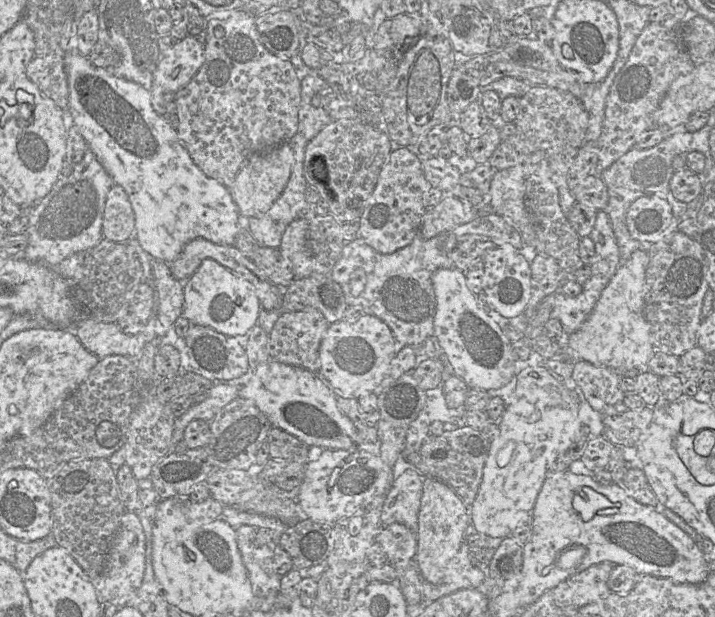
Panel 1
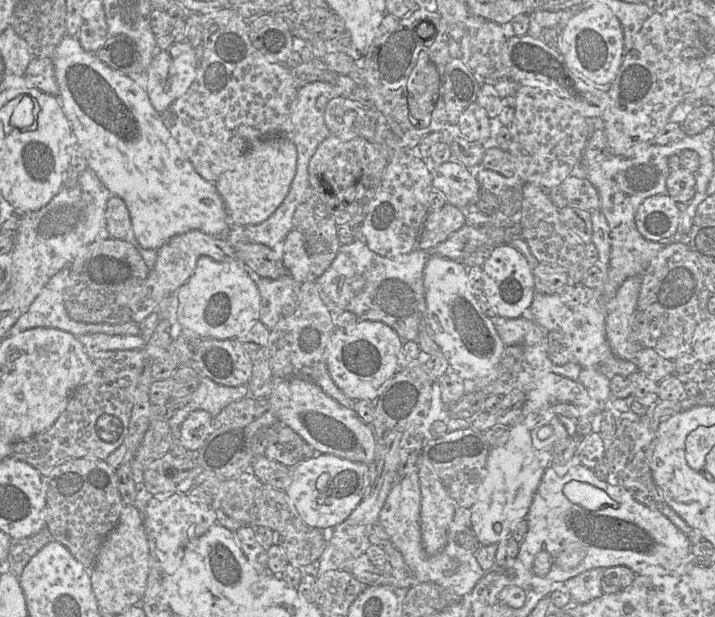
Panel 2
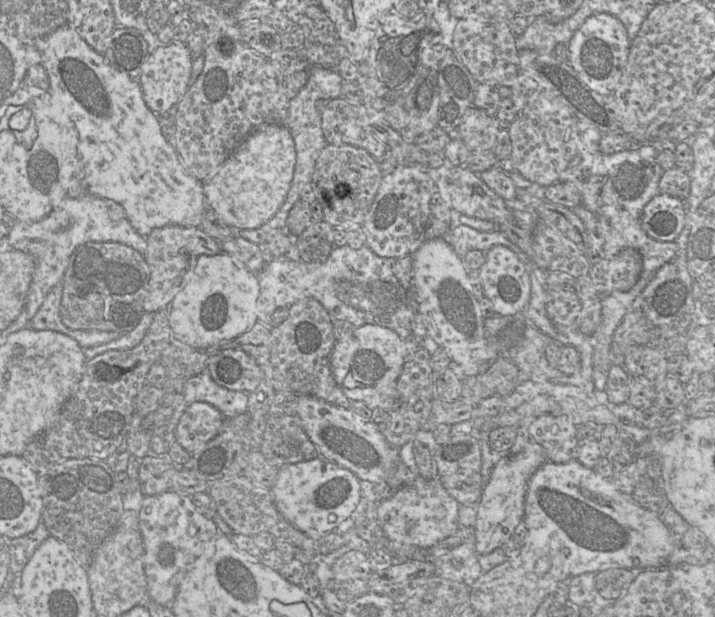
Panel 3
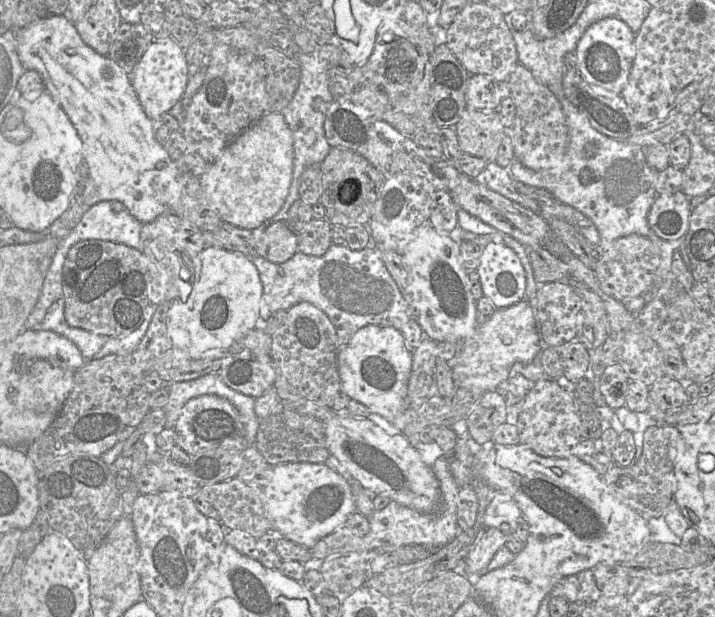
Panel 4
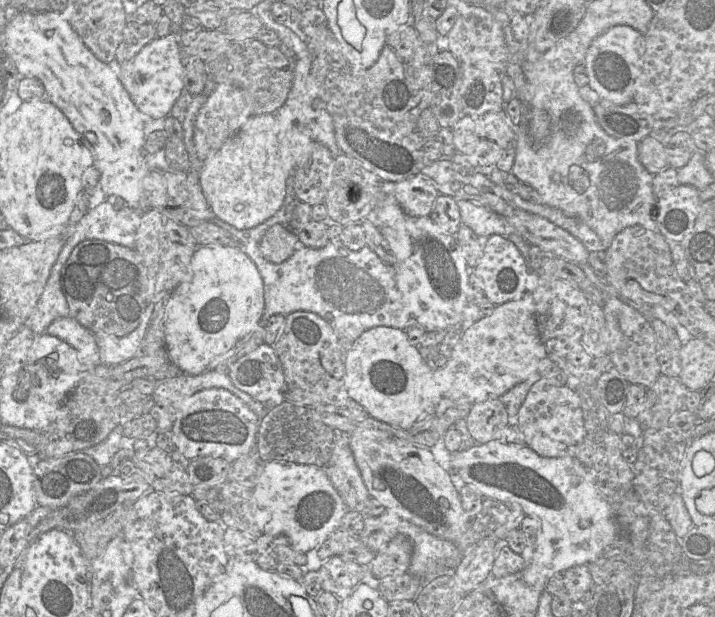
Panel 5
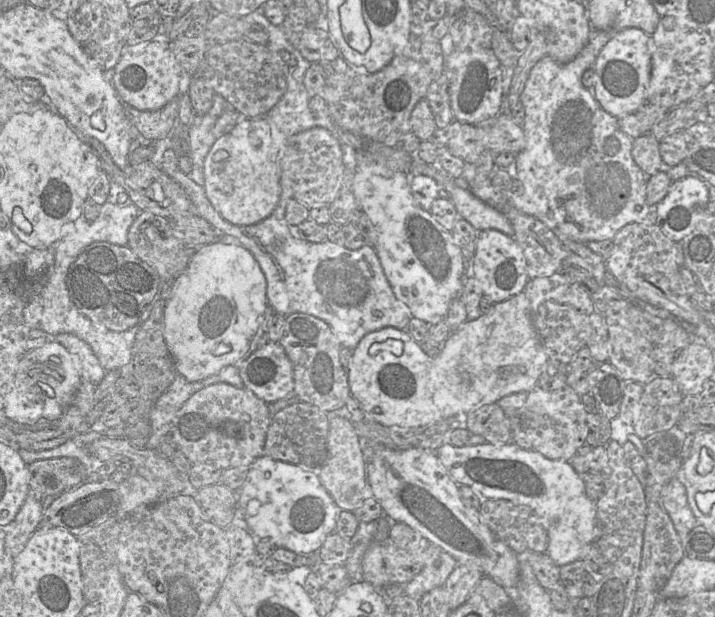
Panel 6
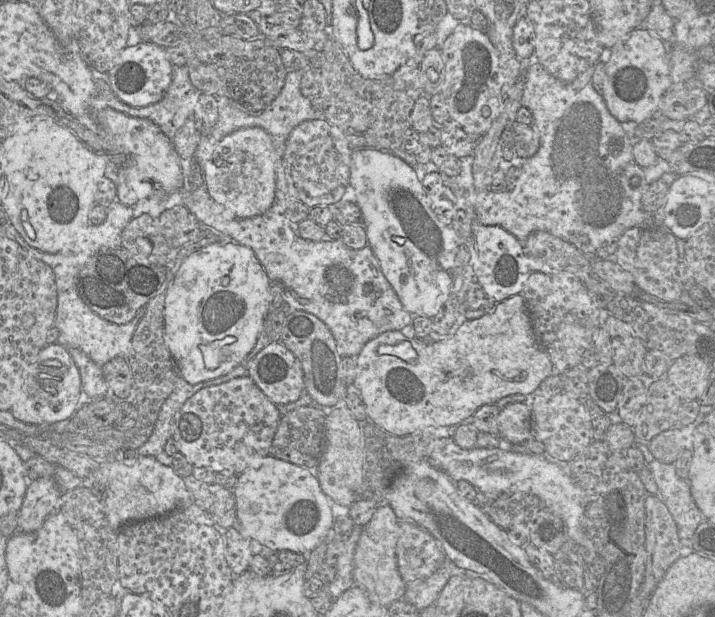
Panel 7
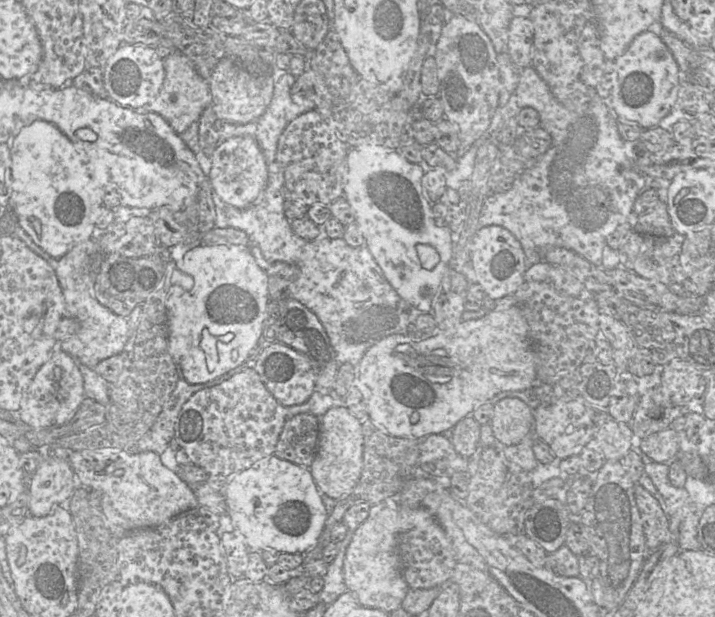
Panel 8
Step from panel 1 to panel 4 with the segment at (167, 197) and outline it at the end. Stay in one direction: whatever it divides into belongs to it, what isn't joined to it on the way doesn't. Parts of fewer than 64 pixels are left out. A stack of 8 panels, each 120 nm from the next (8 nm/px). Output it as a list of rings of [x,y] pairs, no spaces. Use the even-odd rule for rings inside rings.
[[[63,15],[51,16],[42,19],[16,33],[16,46],[19,58],[26,70],[36,70],[43,77],[46,91],[51,95],[51,97],[60,105],[60,107],[65,111],[68,118],[72,122],[73,126],[76,128],[79,137],[83,144],[83,158],[86,160],[89,166],[89,178],[84,187],[84,192],[81,198],[79,198],[76,203],[83,204],[87,206],[93,206],[95,203],[101,201],[114,201],[118,200],[125,205],[125,209],[134,216],[142,224],[153,221],[158,216],[166,213],[168,211],[165,205],[165,189],[168,184],[176,178],[180,172],[188,172],[187,169],[182,169],[178,167],[169,157],[164,146],[157,142],[154,135],[154,122],[146,115],[137,94],[132,86],[130,76],[128,76],[125,71],[120,68],[112,59],[108,56],[103,56],[93,50],[91,47],[86,45],[81,39],[75,23],[69,21]],[[70,48],[74,50],[74,54],[68,54],[66,50]]]

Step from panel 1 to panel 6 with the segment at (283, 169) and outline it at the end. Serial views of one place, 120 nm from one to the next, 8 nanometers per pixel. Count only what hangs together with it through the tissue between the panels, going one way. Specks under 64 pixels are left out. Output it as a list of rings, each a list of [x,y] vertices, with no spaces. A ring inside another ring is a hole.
[[[242,117],[228,132],[216,139],[204,161],[204,189],[215,210],[228,222],[246,226],[271,215],[281,195],[282,160],[276,152],[270,126],[263,117]]]

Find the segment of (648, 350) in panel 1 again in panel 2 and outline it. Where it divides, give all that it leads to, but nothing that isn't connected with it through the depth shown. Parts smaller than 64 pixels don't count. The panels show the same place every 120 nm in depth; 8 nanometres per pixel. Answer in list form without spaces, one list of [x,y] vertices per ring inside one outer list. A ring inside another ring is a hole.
[[[641,274],[631,276],[620,285],[614,298],[606,303],[606,338],[613,353],[625,360],[634,360],[640,348],[632,333],[640,287]]]

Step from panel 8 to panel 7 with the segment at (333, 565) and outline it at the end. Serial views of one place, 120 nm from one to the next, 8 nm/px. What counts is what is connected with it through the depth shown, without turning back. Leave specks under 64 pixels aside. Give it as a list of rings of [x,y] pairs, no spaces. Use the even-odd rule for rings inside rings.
[[[354,526],[350,537],[344,542],[344,550],[335,565],[336,576],[327,585],[327,591],[333,599],[338,598],[342,593],[355,585],[353,577],[353,559],[355,548],[364,526]]]

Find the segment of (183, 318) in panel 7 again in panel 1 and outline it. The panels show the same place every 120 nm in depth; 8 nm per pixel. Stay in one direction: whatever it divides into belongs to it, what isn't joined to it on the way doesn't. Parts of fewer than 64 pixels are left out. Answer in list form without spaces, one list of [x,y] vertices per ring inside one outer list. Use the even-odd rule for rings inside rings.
[[[204,259],[196,272],[183,283],[182,316],[192,325],[207,326],[226,336],[243,336],[258,324],[262,307],[252,284],[214,259]]]

